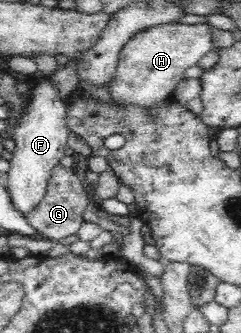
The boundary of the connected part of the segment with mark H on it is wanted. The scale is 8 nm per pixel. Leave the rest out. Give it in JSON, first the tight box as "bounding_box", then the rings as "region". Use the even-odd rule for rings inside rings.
{"bounding_box":[106,22,213,105],"region":[[[179,22],[156,25],[130,37],[119,53],[116,74],[106,88],[112,99],[127,105],[158,105],[173,97],[176,86],[184,79],[188,68],[198,62],[213,48],[212,27],[208,23],[195,25]]]}

